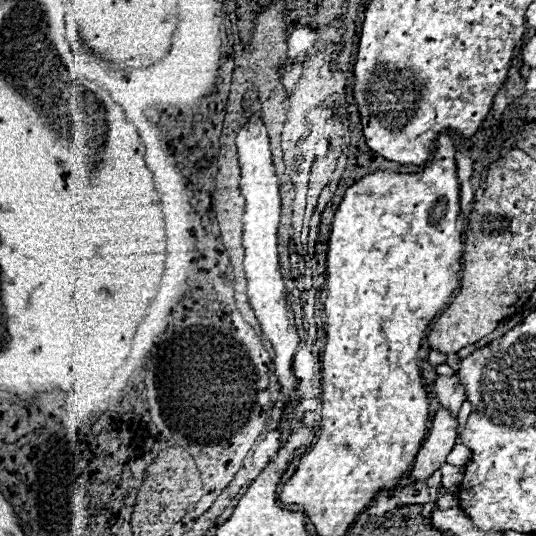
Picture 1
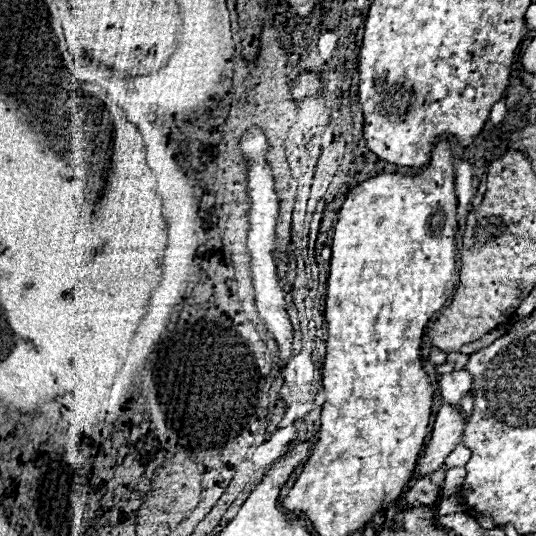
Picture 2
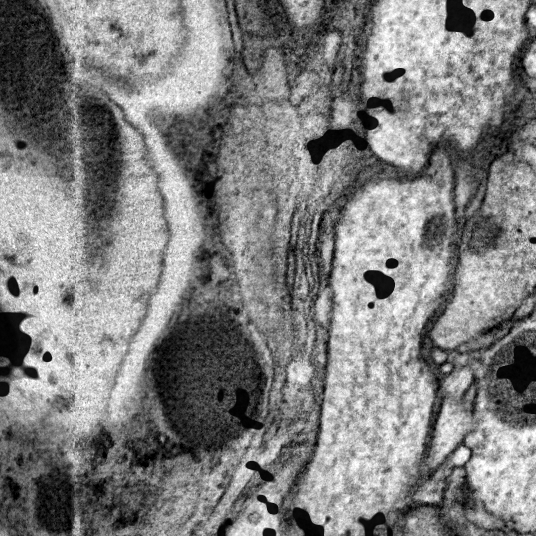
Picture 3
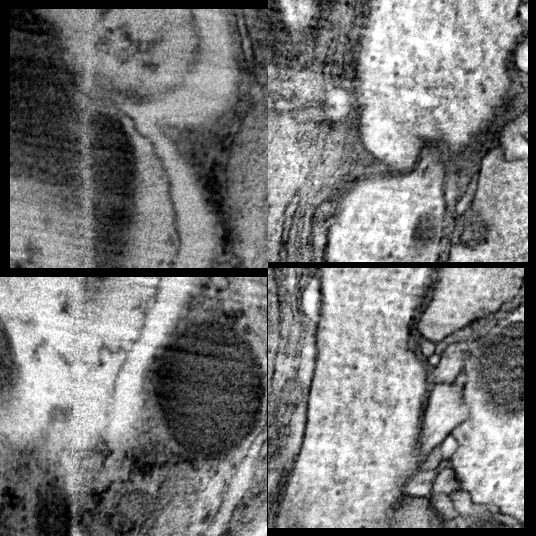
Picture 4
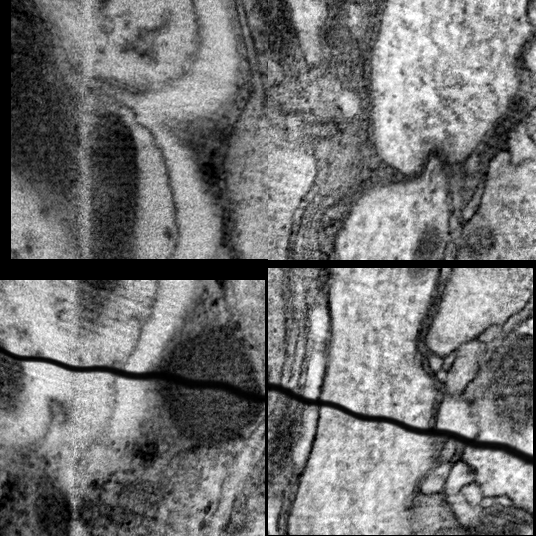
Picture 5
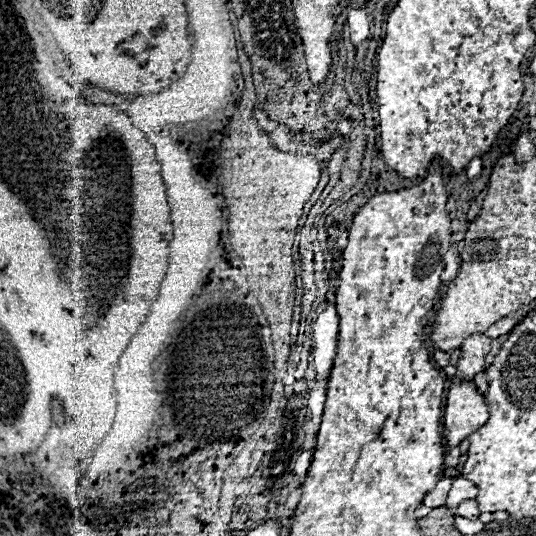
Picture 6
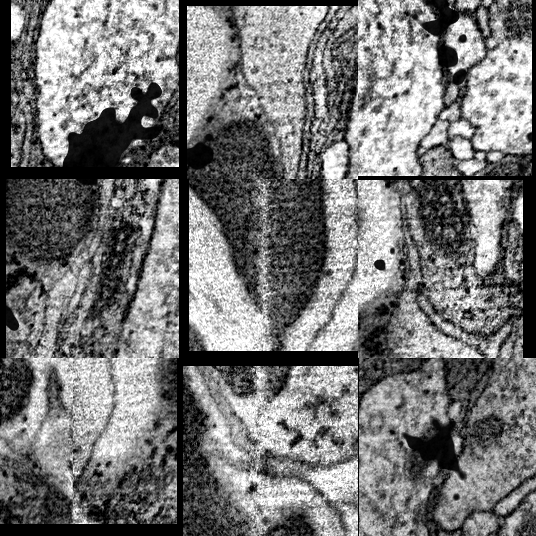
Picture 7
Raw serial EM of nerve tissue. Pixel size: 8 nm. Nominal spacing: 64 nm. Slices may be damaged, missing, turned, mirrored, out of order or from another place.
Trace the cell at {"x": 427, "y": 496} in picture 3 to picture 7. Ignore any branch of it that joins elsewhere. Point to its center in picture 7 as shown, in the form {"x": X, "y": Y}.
{"x": 439, "y": 137}

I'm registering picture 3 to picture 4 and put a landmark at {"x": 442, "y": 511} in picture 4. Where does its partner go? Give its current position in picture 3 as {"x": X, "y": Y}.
{"x": 455, "y": 519}

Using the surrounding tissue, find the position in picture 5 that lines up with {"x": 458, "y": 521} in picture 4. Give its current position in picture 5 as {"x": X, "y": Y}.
{"x": 470, "y": 515}

